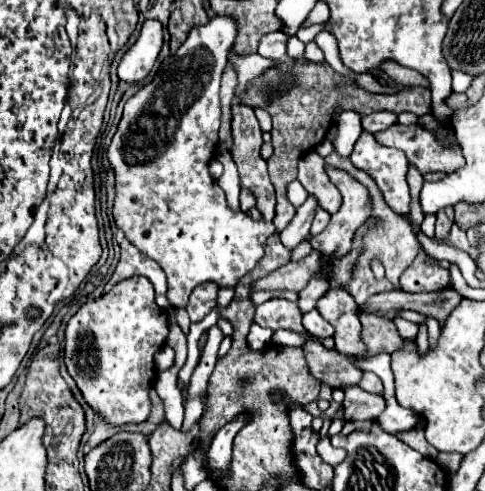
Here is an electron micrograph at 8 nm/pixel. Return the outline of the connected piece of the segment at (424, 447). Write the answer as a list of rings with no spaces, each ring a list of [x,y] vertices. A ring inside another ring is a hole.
[[[413,428],[413,430],[409,430],[409,432],[403,432],[403,434],[397,434],[403,442],[407,442],[411,448],[415,448],[417,452],[421,452],[423,456],[431,456],[431,458],[437,458],[437,450],[425,440],[425,434],[423,434],[423,430],[417,430],[417,428]]]

